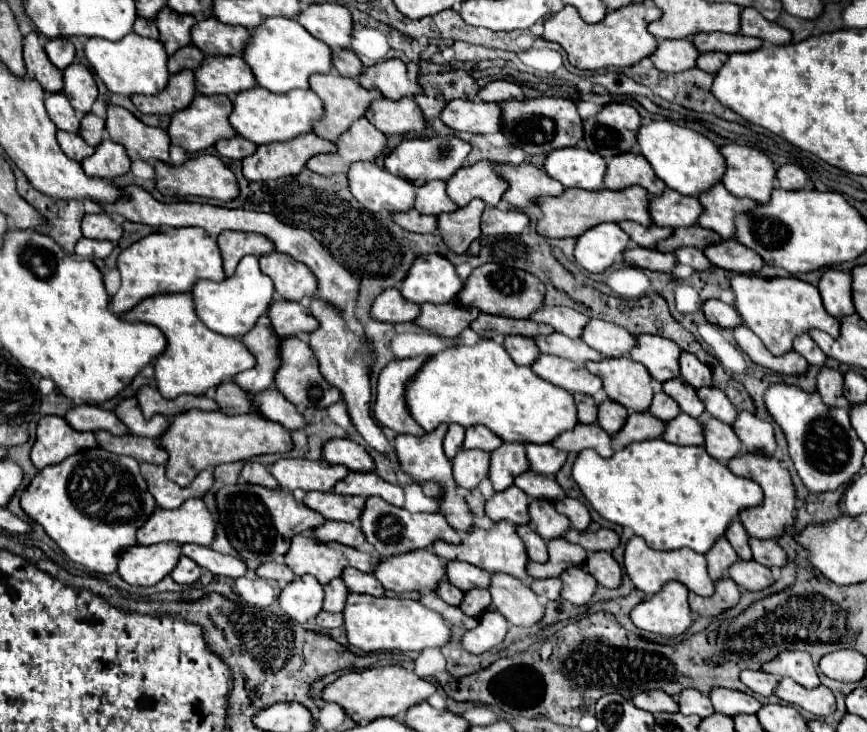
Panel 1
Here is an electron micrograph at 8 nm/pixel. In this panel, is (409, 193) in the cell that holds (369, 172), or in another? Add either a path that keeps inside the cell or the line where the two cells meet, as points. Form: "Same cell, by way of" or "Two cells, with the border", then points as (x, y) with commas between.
Same cell, by way of (396, 196)

